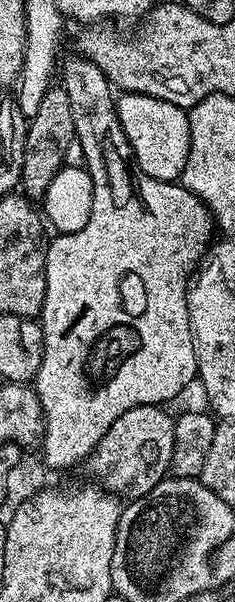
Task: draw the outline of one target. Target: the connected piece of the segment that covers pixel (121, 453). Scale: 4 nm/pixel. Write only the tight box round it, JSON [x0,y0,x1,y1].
[83,405,175,502]

